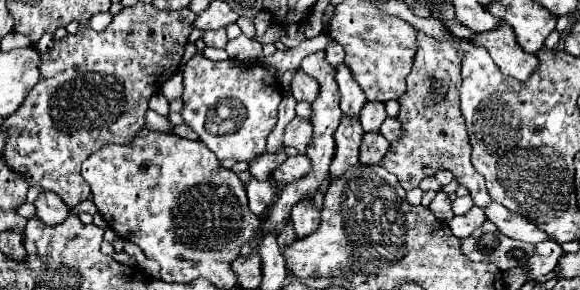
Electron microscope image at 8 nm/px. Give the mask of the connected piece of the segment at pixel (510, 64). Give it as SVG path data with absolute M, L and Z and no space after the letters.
M500 21L500 25L496 29L492 29L488 33L474 33L470 37L470 41L474 45L486 47L490 57L498 65L498 69L504 75L514 77L518 81L526 81L532 75L532 71L536 69L536 65L538 65L536 55L522 51L520 45L516 43L512 27L502 23L502 21Z

